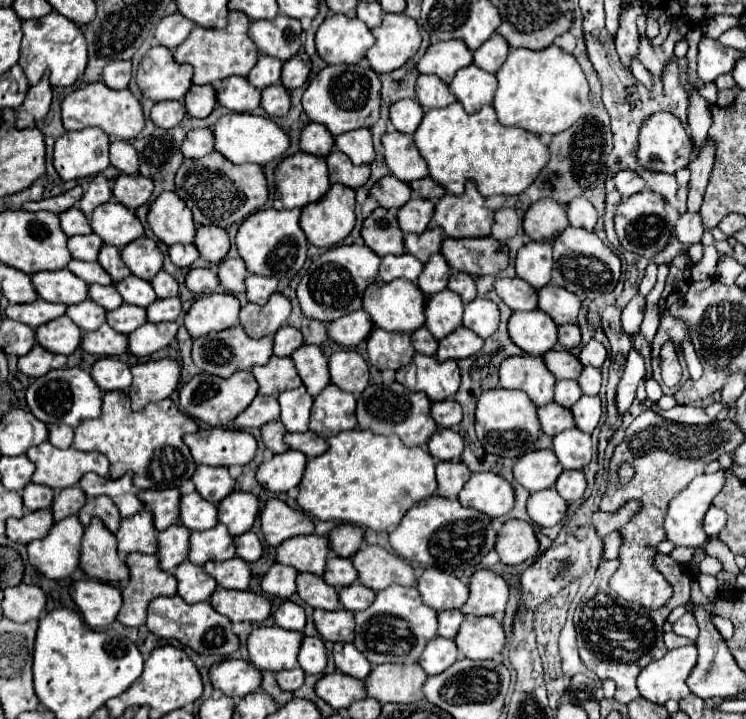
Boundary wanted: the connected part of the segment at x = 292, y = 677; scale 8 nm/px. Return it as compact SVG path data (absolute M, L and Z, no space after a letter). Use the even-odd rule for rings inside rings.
M295 667L291 671L279 671L277 673L277 683L283 691L295 691L303 685L303 679L305 679L305 673L301 667Z

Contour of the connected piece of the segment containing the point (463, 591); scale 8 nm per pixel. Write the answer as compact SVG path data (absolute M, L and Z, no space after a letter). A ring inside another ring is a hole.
M427 567L421 573L421 577L417 579L417 589L421 593L423 603L433 607L435 611L459 609L469 597L469 587L465 583L433 567Z

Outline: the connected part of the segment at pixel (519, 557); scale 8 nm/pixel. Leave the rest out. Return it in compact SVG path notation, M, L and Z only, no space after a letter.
M509 519L503 523L501 531L497 533L495 551L505 565L519 565L527 559L537 555L539 541L535 537L533 527L527 521Z

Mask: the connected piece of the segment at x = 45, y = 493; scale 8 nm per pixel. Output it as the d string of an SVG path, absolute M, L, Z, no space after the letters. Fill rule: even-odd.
M27 483L23 489L23 505L27 511L37 511L37 509L49 509L53 503L55 491L45 487L45 485L35 485Z

